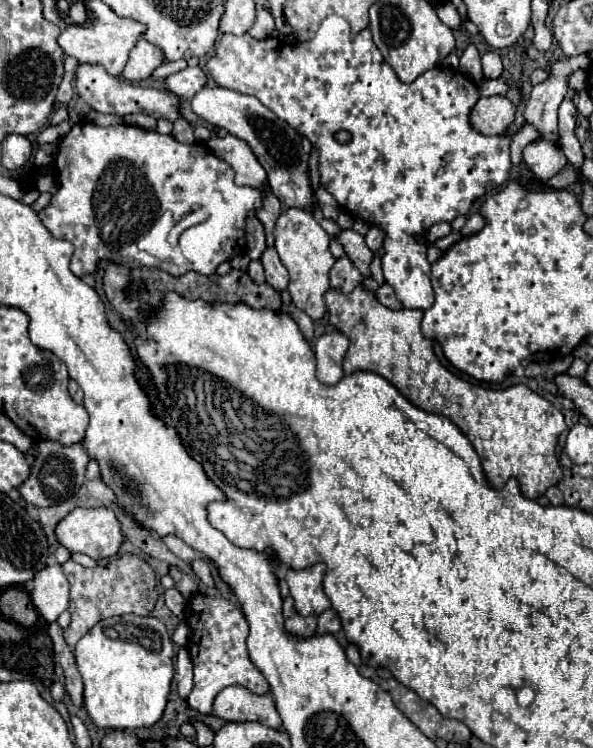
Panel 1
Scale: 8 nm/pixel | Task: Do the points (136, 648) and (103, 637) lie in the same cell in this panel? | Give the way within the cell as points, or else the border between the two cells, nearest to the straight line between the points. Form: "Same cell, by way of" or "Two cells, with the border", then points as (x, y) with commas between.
Same cell, by way of (115, 660), (97, 647)

